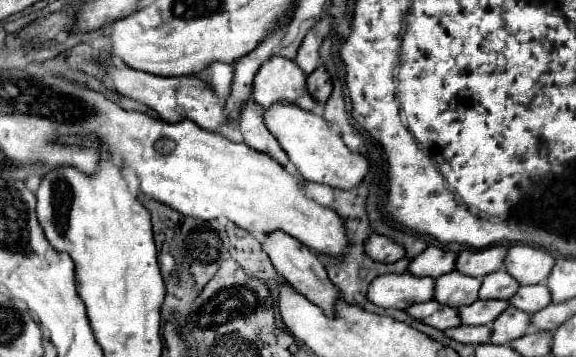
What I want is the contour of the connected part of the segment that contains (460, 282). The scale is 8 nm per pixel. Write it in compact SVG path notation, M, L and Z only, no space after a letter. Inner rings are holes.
M451 271L435 279L435 299L441 301L443 305L459 309L479 299L477 297L479 287L481 287L481 279Z

